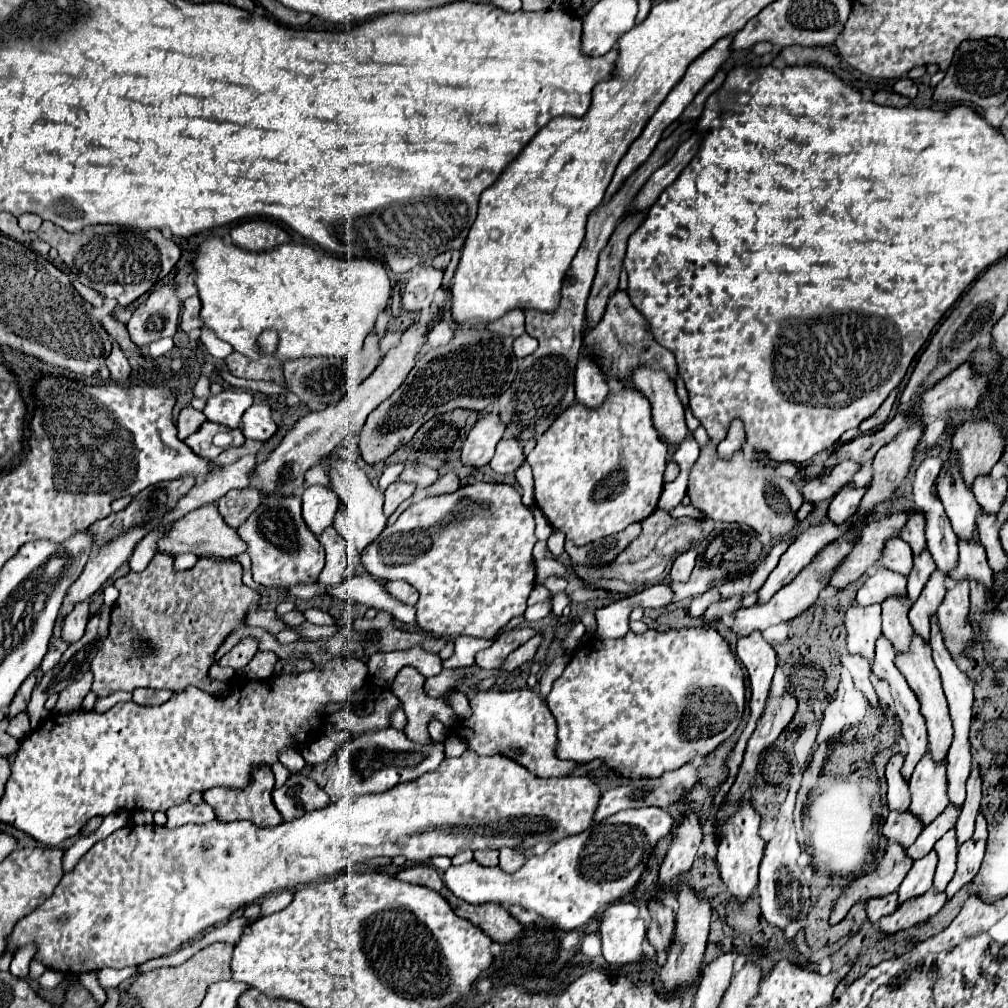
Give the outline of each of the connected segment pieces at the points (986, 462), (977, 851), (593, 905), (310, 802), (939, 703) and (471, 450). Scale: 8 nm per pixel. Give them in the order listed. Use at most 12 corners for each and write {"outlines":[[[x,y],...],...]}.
{"outlines":[[[992,421],[964,423],[952,455],[970,489],[990,475],[1002,449]],[[984,815],[974,837],[960,845],[958,869],[946,887],[950,899],[978,873],[988,841]],[[620,811],[528,857],[444,883],[580,929],[640,883],[674,817]],[[300,773],[274,789],[286,821],[330,803],[328,793]],[[914,635],[896,665],[920,699],[934,759],[952,721],[930,647]],[[480,419],[462,445],[462,465],[488,465],[506,425]]]}

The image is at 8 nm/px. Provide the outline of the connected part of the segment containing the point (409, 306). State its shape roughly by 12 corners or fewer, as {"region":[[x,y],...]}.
{"region":[[424,265],[408,281],[402,307],[426,311],[442,283],[442,271]]}

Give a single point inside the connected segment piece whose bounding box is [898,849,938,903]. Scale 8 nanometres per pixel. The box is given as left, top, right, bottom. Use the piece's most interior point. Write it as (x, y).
(919, 880)

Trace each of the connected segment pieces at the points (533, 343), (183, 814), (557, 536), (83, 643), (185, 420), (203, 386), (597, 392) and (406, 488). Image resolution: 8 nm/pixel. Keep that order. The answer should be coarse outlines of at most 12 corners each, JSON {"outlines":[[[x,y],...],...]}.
{"outlines":[[[526,333],[514,341],[514,355],[528,357],[538,341]],[[182,803],[166,811],[166,827],[204,825],[216,815],[210,805]],[[554,531],[548,539],[548,549],[554,557],[564,553],[562,531]],[[110,609],[90,617],[86,633],[72,643],[54,669],[44,673],[28,703],[32,731],[50,715],[52,693],[82,679],[104,645]],[[192,405],[178,415],[178,439],[196,433],[206,417]],[[200,375],[194,397],[210,397],[210,379]],[[580,357],[576,399],[596,409],[608,397],[598,365]],[[392,483],[386,491],[384,513],[390,517],[414,493],[412,483]]]}

